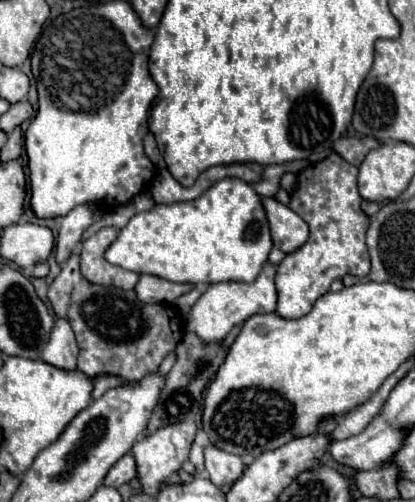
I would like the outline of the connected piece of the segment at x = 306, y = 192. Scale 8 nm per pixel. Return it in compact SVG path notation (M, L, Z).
M331 153L325 161L309 165L307 169L303 169L299 173L299 183L297 183L297 189L291 193L289 207L303 221L309 223L311 235L301 249L285 255L285 259L279 263L277 277L275 277L277 293L279 293L277 315L283 319L299 319L311 311L313 303L329 291L329 285L335 279L341 279L347 273L357 275L357 277L369 275L371 263L369 263L369 253L367 253L367 245L365 245L365 231L367 231L369 223L367 223L367 215L361 211L361 195L357 191L357 167L353 167L351 163L341 159L337 153Z

